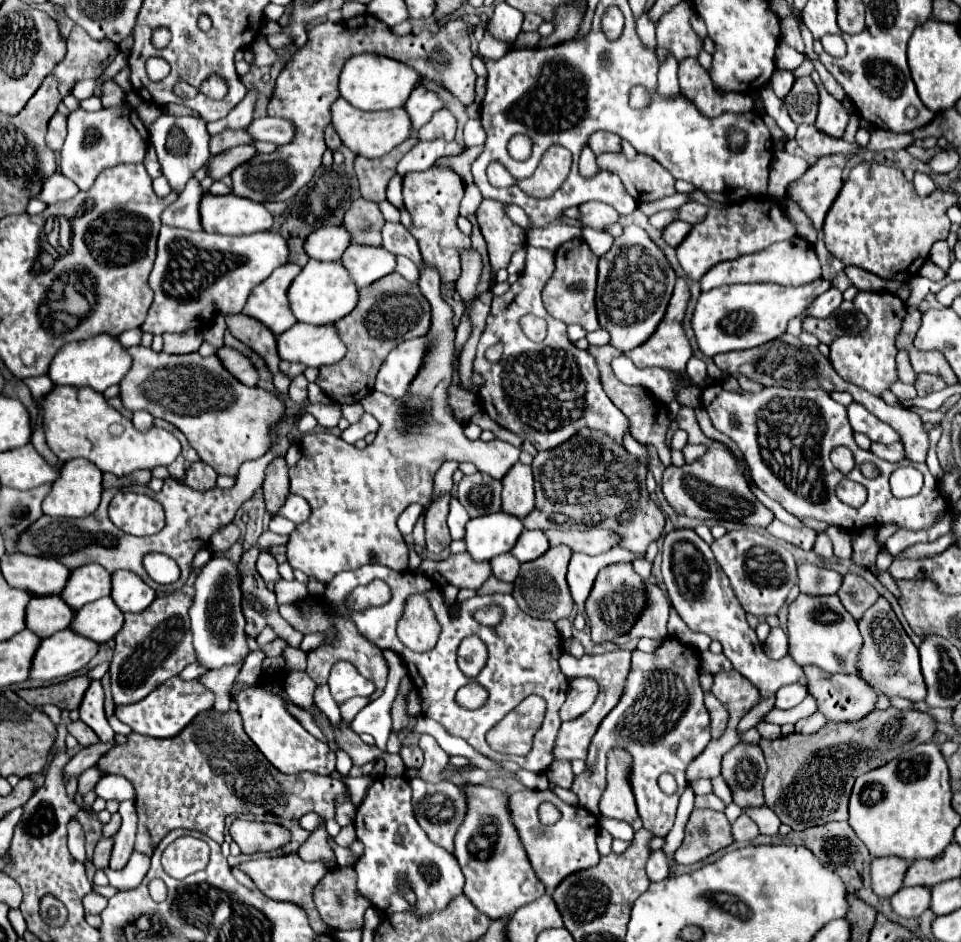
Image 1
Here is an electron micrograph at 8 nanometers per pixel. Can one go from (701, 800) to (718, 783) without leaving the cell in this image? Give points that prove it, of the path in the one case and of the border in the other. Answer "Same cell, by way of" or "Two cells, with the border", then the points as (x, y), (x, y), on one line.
Two cells, with the border (713, 792), (727, 805)

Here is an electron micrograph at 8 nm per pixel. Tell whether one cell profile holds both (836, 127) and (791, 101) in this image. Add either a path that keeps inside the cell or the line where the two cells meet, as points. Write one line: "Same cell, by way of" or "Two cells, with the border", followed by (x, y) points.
Two cells, with the border (811, 76), (813, 77), (813, 80), (817, 83), (819, 89), (819, 111), (815, 124)

